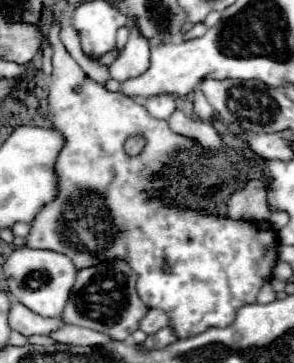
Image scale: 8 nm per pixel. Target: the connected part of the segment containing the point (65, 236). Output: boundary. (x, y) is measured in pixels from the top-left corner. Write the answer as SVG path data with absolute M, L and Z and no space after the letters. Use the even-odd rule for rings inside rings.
M52 23L48 41L50 41L52 47L54 47L54 57L52 57L54 71L52 71L52 83L50 83L50 99L48 99L50 105L48 105L48 111L50 111L50 121L54 123L54 127L56 127L60 133L64 133L64 137L66 137L66 145L64 145L64 149L60 151L58 161L56 161L56 175L58 175L60 189L58 189L56 199L54 199L52 203L44 205L42 211L36 215L36 219L34 219L34 223L32 223L32 231L30 231L28 239L26 239L26 245L28 245L28 247L34 247L34 249L50 249L50 251L64 253L64 255L68 255L68 257L74 261L74 265L76 265L78 269L92 267L92 265L98 265L98 263L102 263L102 261L110 261L110 259L116 259L116 257L126 259L126 261L130 263L130 267L138 273L138 295L140 295L140 299L142 299L148 307L152 307L152 309L164 309L164 311L170 315L170 327L176 331L176 335L178 335L180 339L194 337L194 335L198 335L198 333L202 333L202 331L206 331L206 329L210 329L210 327L228 327L228 325L234 321L236 311L238 311L242 305L254 303L254 301L256 301L256 295L258 295L258 291L260 291L260 287L262 287L262 283L264 283L266 279L272 277L272 269L274 269L274 265L276 265L276 247L278 247L278 237L276 237L276 233L270 229L268 223L254 225L254 223L250 223L250 221L234 221L234 219L228 219L228 217L222 217L222 219L220 219L220 217L210 217L210 215L206 215L206 213L194 213L194 211L182 211L182 209L178 209L178 207L166 207L162 201L152 201L152 199L148 199L148 195L146 195L148 191L160 189L160 187L164 185L162 181L154 181L152 175L164 169L168 157L170 157L174 151L178 151L178 149L182 149L182 147L192 147L192 139L174 133L174 131L168 127L166 121L154 119L154 117L152 117L142 105L138 105L134 99L130 99L130 97L126 97L126 95L122 95L122 93L110 93L110 91L106 91L104 85L98 85L96 81L92 81L92 79L80 69L80 65L70 57L70 53L64 49L64 45L62 45L60 39L58 39L58 31L60 31L58 25ZM76 87L80 87L78 93L74 91ZM134 135L144 137L146 145L144 145L144 149L142 149L140 155L130 157L130 155L126 155L126 151L124 151L124 143L126 143L128 137L134 137Z

